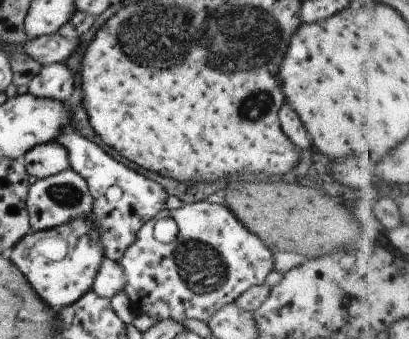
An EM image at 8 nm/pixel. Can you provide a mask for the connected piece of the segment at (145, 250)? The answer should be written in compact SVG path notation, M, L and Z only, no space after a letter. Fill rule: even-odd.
M207 200L183 204L176 210L160 211L146 221L137 231L135 239L126 247L118 259L126 281L123 291L130 301L135 316L147 316L159 320L198 319L207 323L224 305L233 304L234 299L251 286L263 284L267 273L273 268L273 254L253 233L247 233L244 225L234 217L225 204L209 203ZM162 217L171 217L177 226L177 235L168 243L161 243L153 236L153 224Z

